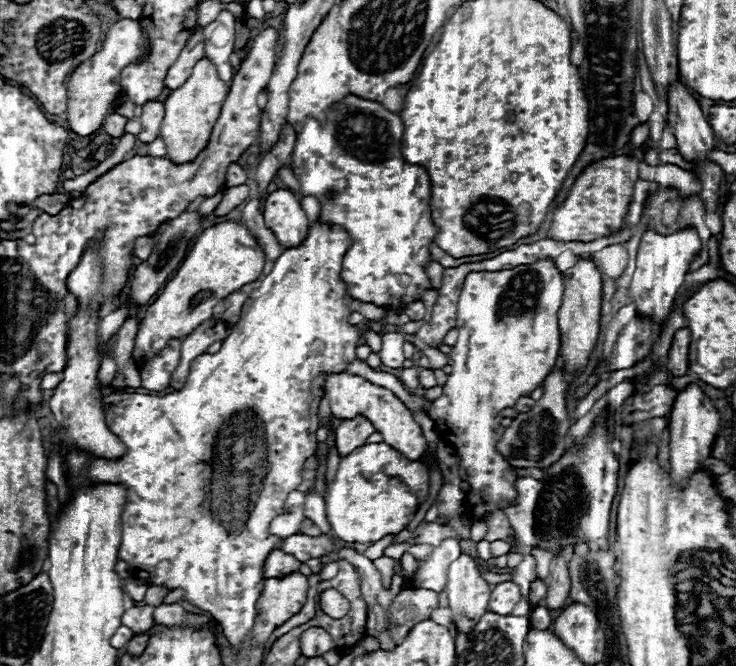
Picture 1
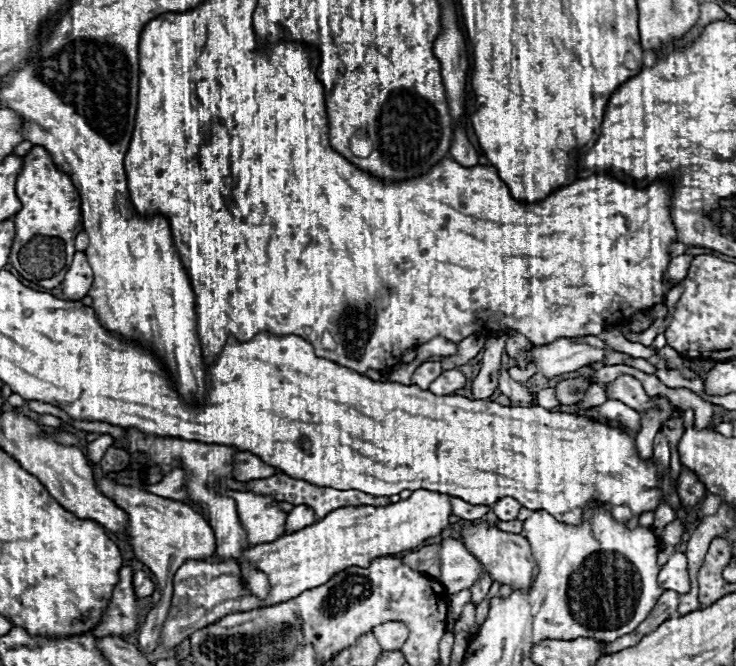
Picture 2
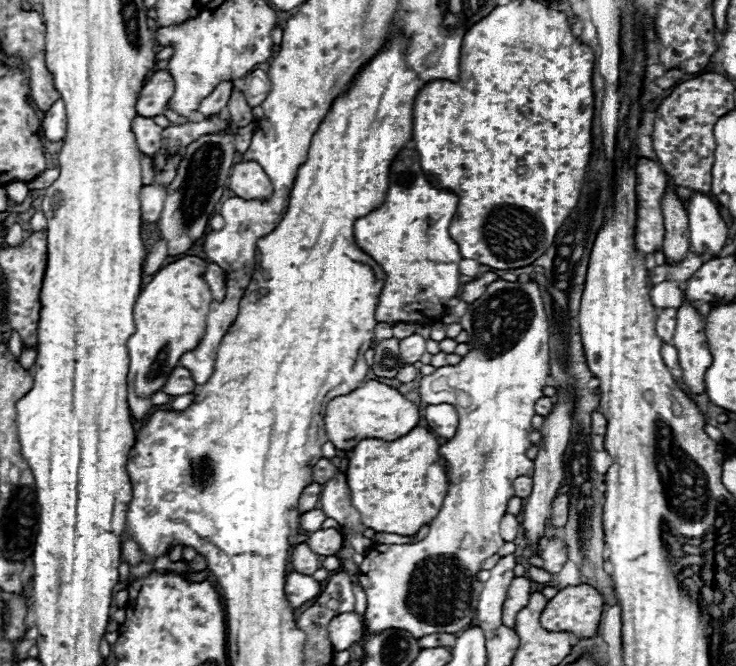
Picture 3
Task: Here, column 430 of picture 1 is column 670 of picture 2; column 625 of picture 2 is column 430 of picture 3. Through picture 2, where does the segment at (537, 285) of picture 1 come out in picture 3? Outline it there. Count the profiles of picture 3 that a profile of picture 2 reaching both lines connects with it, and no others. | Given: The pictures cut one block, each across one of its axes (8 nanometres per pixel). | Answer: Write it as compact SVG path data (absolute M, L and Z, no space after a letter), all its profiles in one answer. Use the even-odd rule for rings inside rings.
M496 280L494 284L490 284L486 288L486 292L474 300L468 308L468 312L460 318L460 324L462 328L468 332L470 336L470 352L454 366L442 366L442 368L436 368L434 374L430 376L422 376L420 378L420 400L424 404L440 404L440 402L446 402L446 404L452 404L460 416L460 422L458 422L458 430L456 430L456 436L450 438L448 442L444 442L440 446L440 454L446 458L448 462L448 468L450 468L450 484L448 484L448 494L444 498L444 504L438 512L438 516L430 522L430 532L428 536L418 542L418 544L376 544L374 548L370 548L370 552L364 556L364 562L358 566L358 582L360 586L364 588L366 592L366 598L368 598L368 604L366 604L366 612L364 612L364 626L372 632L372 634L378 634L378 632L384 632L388 628L400 628L400 630L408 630L414 638L422 638L422 636L430 636L430 634L456 634L456 632L462 632L466 630L468 626L474 624L476 620L476 608L478 608L478 600L480 600L480 592L484 588L484 582L478 580L478 572L482 570L482 564L494 556L500 546L504 544L504 540L500 538L500 520L506 512L506 506L508 506L508 500L514 496L514 490L512 490L512 482L514 478L518 476L532 476L534 474L534 462L526 456L526 450L532 446L530 442L530 432L532 432L532 416L536 414L534 412L534 404L538 398L542 398L542 388L546 386L546 380L548 380L548 372L550 372L550 358L548 358L548 328L546 328L546 312L542 308L542 296L538 292L538 286L534 282L504 282L504 280Z

